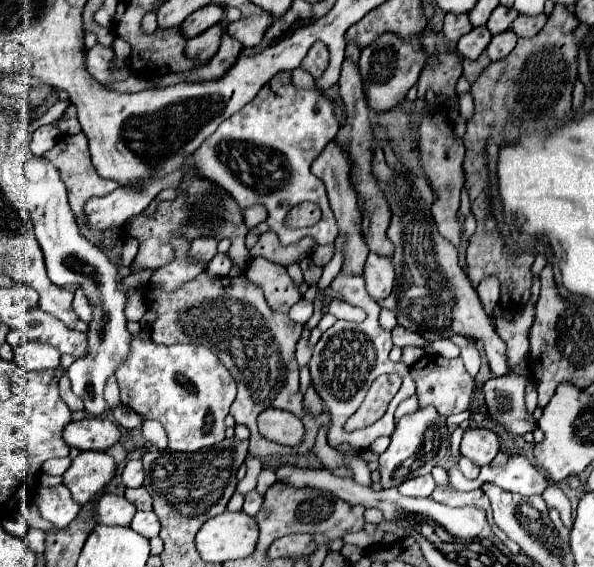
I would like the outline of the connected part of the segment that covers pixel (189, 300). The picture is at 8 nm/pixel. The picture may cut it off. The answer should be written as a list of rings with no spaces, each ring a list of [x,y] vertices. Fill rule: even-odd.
[[[205,273],[197,275],[193,281],[185,283],[175,293],[163,293],[159,289],[147,289],[145,293],[147,307],[157,311],[155,331],[151,329],[151,339],[157,345],[173,345],[173,343],[199,343],[209,347],[221,363],[231,371],[237,381],[237,397],[231,405],[231,415],[237,423],[243,423],[251,429],[249,453],[261,459],[273,455],[307,455],[313,453],[313,441],[319,427],[329,425],[329,415],[321,413],[317,419],[309,417],[303,411],[303,395],[299,395],[299,369],[295,361],[295,345],[301,337],[303,325],[289,319],[289,315],[275,313],[259,287],[253,285],[247,277],[217,277],[211,279]],[[265,407],[279,407],[295,413],[303,425],[305,435],[303,441],[295,447],[277,445],[265,439],[255,427],[257,415]]]

